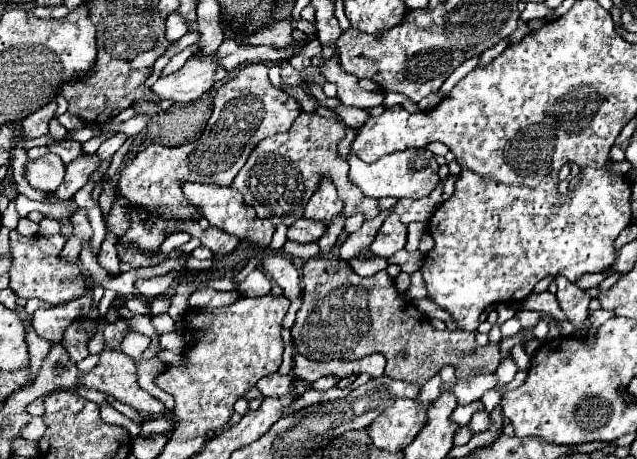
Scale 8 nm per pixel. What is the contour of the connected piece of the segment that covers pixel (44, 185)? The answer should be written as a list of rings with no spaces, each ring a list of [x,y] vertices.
[[[53,153],[27,163],[27,181],[39,191],[55,191],[61,185],[63,175],[65,163]]]

